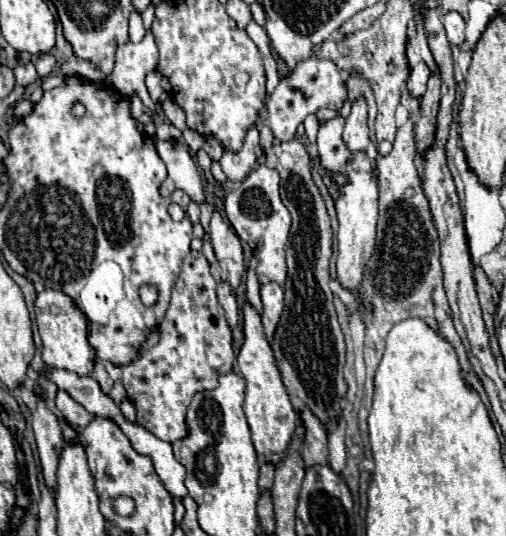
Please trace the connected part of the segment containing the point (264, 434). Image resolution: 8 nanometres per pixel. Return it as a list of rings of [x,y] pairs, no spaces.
[[[248,302],[242,304],[242,312],[244,312],[244,344],[238,352],[238,366],[246,380],[244,412],[248,418],[248,426],[252,430],[252,440],[254,440],[258,458],[262,462],[278,464],[282,460],[282,456],[286,454],[286,448],[294,436],[298,414],[296,414],[294,406],[290,404],[290,396],[282,384],[280,370],[274,360],[274,352],[264,336],[260,314]]]

